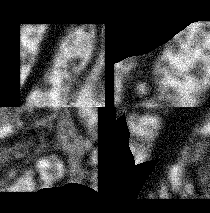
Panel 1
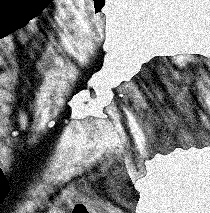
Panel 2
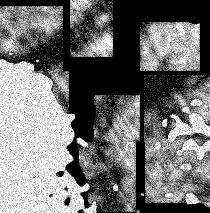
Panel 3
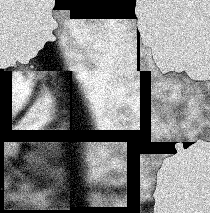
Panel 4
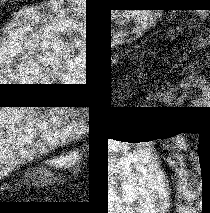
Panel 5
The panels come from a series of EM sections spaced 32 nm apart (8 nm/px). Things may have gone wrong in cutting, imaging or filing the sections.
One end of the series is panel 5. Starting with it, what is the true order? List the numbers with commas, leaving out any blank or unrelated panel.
5, 4, 2, 3, 1

